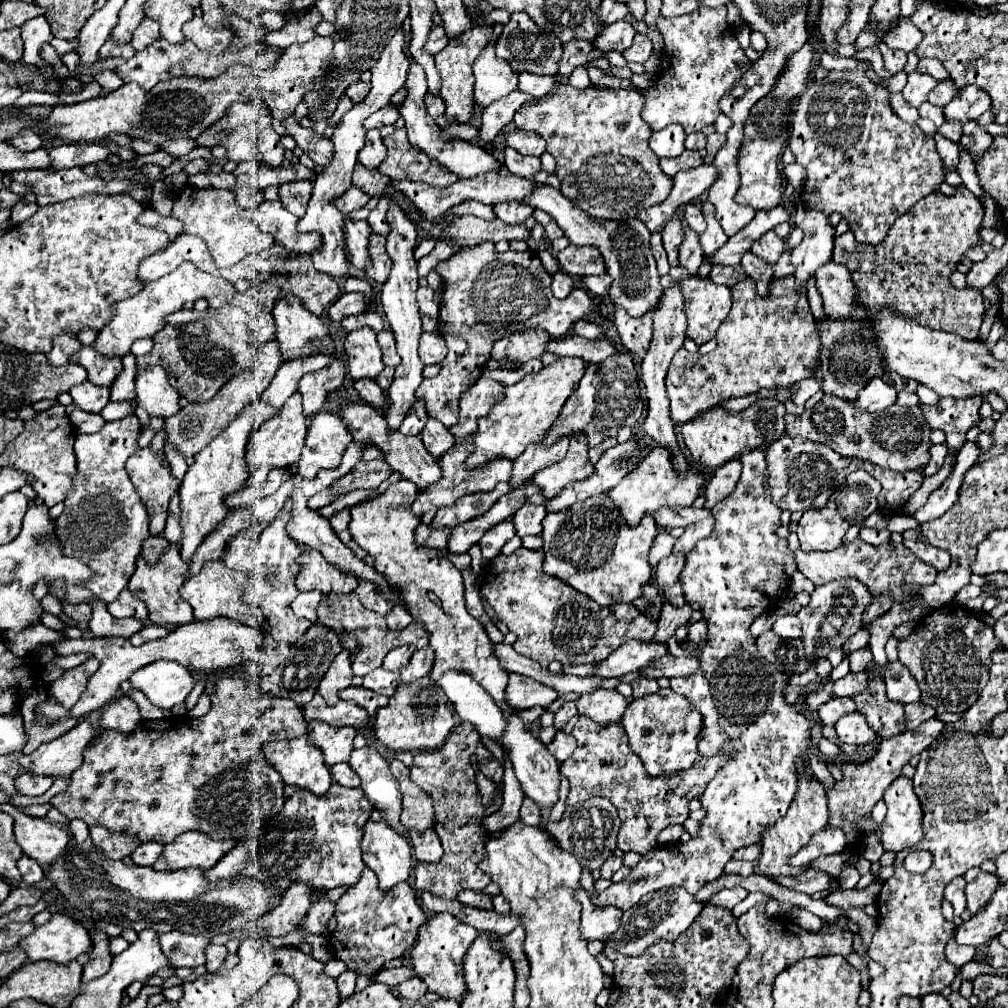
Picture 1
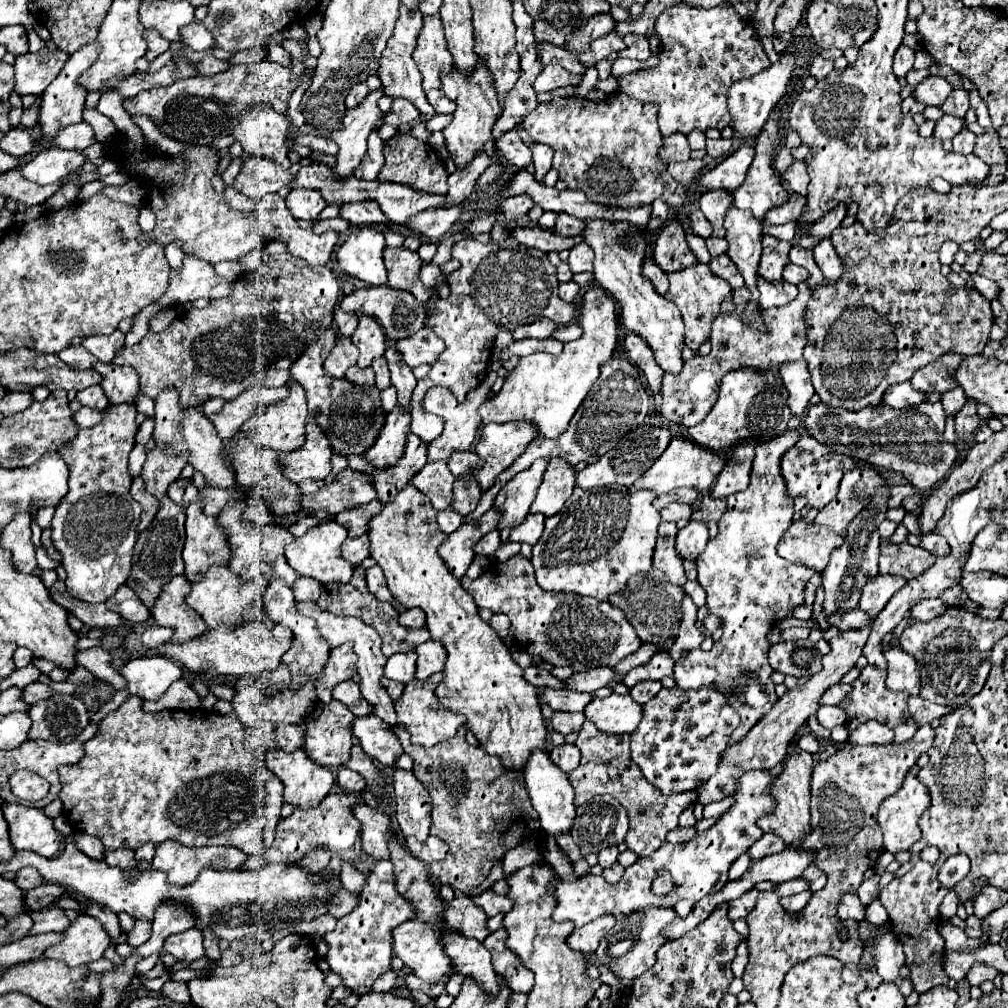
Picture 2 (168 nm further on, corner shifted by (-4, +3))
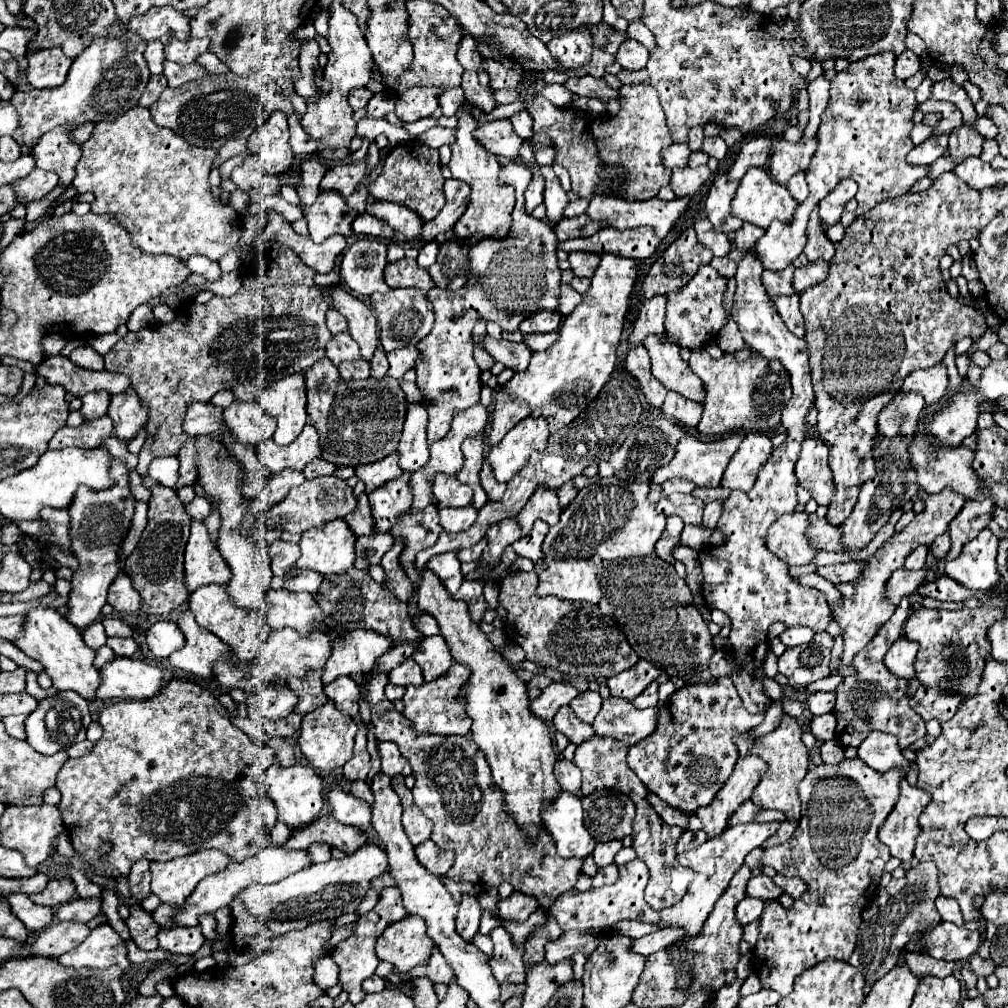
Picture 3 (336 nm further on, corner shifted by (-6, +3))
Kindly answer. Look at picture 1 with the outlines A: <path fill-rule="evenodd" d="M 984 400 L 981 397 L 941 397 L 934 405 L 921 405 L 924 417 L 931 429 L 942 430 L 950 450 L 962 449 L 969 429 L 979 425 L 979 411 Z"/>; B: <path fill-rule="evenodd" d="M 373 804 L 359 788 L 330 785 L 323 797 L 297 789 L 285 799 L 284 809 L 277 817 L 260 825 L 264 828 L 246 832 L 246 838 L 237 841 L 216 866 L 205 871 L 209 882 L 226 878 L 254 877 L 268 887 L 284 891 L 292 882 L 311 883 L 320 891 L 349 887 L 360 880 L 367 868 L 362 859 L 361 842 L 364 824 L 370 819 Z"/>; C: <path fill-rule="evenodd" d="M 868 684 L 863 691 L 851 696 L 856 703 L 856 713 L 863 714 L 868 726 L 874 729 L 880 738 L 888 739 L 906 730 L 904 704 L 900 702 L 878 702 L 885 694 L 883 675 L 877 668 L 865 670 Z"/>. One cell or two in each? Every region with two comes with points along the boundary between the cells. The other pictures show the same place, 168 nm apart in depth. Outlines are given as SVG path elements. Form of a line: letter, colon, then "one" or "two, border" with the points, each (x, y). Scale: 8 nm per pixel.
A: one
B: one
C: one

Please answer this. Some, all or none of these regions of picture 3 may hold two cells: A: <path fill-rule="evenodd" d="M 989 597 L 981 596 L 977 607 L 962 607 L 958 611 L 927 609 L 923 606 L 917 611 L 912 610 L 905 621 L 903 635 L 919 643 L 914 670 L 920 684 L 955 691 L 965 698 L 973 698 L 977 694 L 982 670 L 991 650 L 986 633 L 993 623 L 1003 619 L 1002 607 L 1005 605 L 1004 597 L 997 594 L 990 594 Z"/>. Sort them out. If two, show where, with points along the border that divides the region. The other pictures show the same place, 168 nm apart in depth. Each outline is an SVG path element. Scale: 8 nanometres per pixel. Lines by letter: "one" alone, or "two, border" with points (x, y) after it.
A: one

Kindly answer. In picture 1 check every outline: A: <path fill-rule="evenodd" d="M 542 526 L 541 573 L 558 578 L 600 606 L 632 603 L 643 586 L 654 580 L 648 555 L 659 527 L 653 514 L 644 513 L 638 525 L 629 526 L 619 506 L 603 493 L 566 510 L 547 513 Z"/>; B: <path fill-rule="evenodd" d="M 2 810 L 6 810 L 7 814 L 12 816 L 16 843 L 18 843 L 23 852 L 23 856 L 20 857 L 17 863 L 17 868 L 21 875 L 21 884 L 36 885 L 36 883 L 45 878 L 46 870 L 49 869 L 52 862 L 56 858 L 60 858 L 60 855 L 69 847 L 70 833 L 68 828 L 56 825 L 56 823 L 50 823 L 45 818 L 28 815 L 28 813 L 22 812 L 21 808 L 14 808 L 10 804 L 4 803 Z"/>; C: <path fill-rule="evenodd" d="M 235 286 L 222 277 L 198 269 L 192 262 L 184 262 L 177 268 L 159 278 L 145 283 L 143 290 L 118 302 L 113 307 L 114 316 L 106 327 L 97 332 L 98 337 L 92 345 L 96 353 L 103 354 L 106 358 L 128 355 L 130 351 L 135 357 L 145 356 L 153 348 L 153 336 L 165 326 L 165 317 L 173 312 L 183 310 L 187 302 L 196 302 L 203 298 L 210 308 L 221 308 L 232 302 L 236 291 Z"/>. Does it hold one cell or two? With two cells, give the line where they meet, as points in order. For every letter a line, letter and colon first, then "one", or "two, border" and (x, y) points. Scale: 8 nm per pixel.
A: one
B: two, border (23, 855), (31, 857), (45, 870)
C: two, border (152, 338), (141, 337), (136, 339), (131, 344), (131, 350)

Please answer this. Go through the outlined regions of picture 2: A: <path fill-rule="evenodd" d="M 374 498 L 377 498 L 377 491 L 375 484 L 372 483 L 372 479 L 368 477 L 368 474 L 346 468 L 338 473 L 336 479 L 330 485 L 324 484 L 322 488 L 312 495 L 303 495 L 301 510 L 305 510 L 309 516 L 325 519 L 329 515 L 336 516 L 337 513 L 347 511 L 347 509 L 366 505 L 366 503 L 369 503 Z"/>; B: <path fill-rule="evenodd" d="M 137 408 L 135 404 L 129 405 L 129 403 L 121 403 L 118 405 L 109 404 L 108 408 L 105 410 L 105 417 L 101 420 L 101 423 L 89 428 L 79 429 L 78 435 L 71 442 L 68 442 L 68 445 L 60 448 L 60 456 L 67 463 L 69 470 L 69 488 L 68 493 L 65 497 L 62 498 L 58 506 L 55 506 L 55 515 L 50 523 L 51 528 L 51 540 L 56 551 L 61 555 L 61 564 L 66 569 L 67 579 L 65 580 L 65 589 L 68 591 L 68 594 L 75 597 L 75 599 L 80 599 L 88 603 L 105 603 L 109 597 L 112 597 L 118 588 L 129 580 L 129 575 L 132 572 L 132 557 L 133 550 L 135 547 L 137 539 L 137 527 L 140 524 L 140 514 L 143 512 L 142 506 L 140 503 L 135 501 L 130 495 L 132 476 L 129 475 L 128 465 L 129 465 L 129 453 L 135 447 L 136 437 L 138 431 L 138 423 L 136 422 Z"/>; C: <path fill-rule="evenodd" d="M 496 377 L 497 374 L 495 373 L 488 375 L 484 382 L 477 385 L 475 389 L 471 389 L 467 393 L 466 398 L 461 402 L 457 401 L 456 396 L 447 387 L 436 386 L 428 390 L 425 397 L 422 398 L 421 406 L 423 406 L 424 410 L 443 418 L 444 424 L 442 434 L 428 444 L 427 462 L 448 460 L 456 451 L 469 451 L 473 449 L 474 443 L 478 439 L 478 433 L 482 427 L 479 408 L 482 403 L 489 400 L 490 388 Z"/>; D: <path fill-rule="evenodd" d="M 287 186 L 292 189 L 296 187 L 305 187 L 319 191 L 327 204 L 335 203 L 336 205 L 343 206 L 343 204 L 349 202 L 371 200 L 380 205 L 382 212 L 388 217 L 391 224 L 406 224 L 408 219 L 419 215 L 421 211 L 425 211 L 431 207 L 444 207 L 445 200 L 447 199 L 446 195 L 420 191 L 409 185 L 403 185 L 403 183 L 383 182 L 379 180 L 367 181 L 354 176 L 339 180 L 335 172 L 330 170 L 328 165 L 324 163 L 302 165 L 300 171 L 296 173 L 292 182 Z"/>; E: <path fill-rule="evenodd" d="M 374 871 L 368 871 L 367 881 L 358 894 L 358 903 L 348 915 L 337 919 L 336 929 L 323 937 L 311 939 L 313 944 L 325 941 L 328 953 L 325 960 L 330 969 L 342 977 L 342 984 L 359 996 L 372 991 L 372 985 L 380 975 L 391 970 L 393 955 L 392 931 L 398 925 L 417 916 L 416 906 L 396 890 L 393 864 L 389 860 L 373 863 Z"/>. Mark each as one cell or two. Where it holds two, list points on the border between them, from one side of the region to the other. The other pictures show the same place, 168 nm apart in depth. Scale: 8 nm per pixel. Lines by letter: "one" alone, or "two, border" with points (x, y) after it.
A: one
B: one
C: one
D: one
E: one

